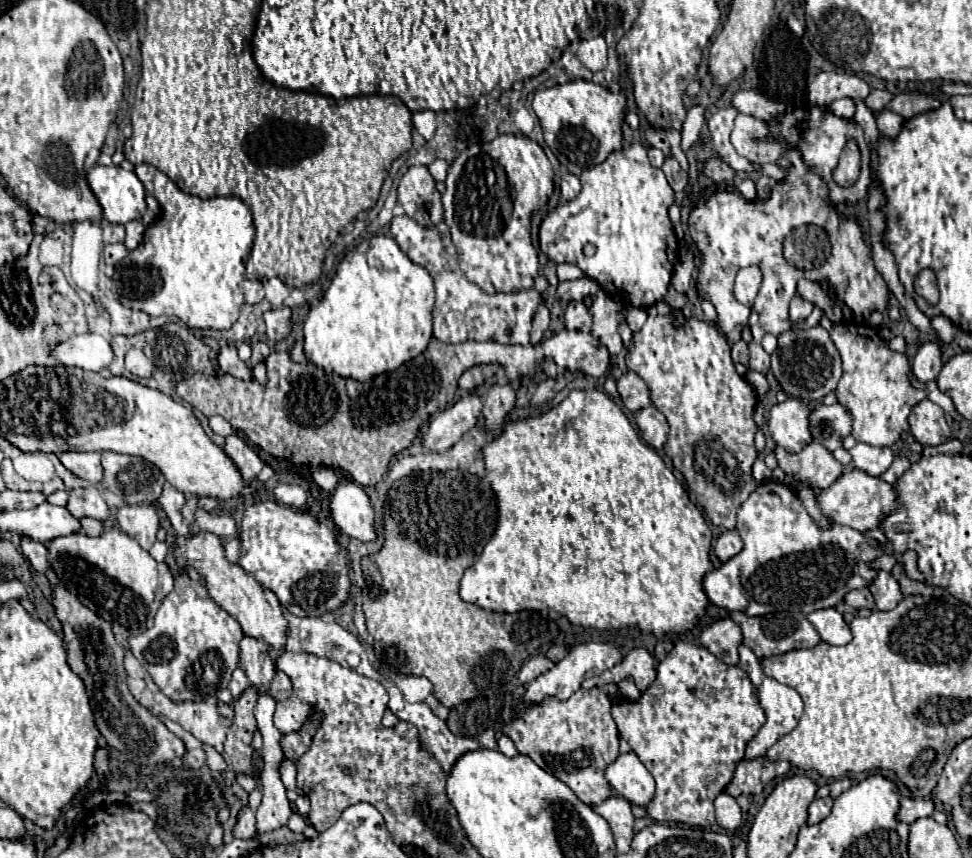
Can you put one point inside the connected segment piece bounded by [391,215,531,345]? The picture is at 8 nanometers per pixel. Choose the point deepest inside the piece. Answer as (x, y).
(462, 311)

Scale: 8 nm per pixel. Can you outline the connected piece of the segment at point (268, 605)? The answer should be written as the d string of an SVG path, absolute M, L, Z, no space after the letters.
M189 529L189 537L187 537L187 545L185 545L185 561L189 561L189 559L195 559L199 573L205 577L205 587L207 587L211 599L221 609L225 609L235 621L239 621L239 625L247 637L257 637L263 643L267 643L269 649L275 649L275 651L285 649L287 635L289 635L289 623L283 617L277 597L271 591L263 589L257 581L251 581L251 577L247 577L247 573L243 573L243 569L239 569L239 565L233 565L225 559L225 553L223 553L223 547L221 547L221 541L217 535L213 535L213 533L193 535L193 529Z

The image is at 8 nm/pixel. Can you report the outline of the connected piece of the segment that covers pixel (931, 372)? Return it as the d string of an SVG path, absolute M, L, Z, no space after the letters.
M927 341L919 345L915 357L913 357L913 375L927 383L933 381L943 367L943 355L941 355L941 345L939 341Z

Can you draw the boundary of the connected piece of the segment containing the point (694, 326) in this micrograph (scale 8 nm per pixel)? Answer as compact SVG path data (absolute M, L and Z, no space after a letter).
M649 315L643 329L633 333L633 349L627 353L627 367L647 383L651 403L667 417L671 431L665 443L665 453L673 461L673 467L683 473L711 523L725 527L727 531L735 529L737 509L757 489L751 475L753 461L757 459L757 449L753 445L757 433L753 421L757 395L755 389L735 373L725 335L721 335L715 325L703 323L695 317L687 319L683 327L673 327L671 317Z

